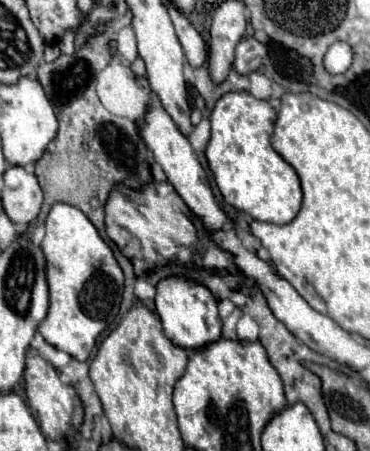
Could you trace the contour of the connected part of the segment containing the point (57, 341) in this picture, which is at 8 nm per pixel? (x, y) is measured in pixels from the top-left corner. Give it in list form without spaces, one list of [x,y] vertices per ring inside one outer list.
[[[54,204],[46,218],[46,236],[42,240],[46,258],[46,282],[50,306],[46,318],[40,322],[38,332],[48,344],[64,350],[72,358],[84,362],[96,344],[98,334],[116,318],[124,274],[108,248],[98,236],[90,220],[70,204]]]

